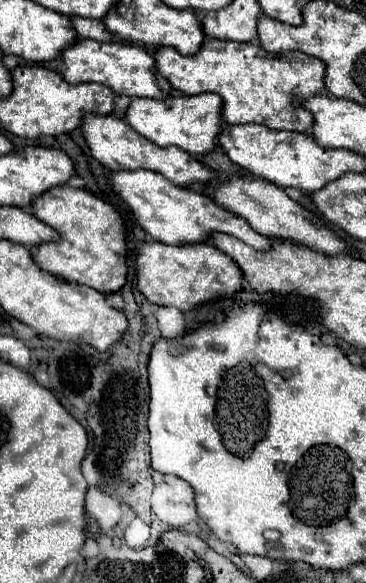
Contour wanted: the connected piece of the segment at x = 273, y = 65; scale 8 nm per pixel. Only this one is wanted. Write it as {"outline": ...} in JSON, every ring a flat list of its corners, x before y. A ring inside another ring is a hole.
{"outline":[[205,39,197,55,181,55,171,47,161,47,155,53,159,73,185,95,217,93,223,101,223,121,229,125,257,123,269,129,307,133,313,125,313,115,303,107,303,101,325,93,325,63,321,59,289,51,287,55,271,55,257,43,237,43]]}

